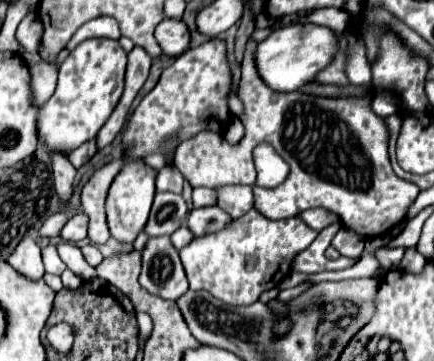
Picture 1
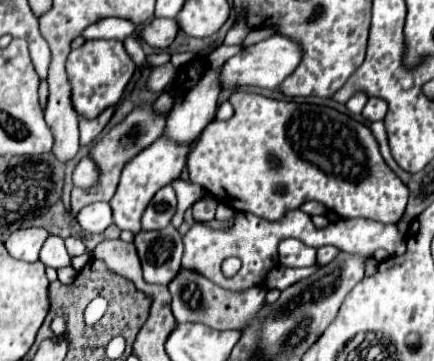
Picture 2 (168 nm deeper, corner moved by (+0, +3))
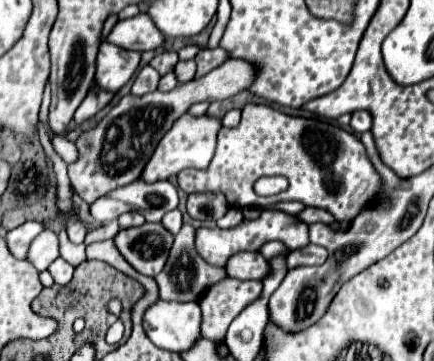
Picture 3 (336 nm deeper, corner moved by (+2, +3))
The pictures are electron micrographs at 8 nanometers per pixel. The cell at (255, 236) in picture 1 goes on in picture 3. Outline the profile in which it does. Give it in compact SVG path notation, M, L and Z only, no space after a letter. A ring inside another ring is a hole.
M263 211L259 219L255 221L243 221L241 225L233 227L233 229L219 229L219 227L203 227L197 231L197 251L201 253L201 257L211 263L211 265L219 265L225 267L227 259L239 251L259 251L259 247L267 241L281 241L285 243L289 249L301 249L309 243L307 239L307 225L297 221L293 215L281 213L281 211Z

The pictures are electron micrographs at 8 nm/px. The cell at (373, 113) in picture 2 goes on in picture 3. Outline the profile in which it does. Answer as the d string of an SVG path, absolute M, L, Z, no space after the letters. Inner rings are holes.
M355 111L351 115L351 129L355 133L365 133L371 129L371 113L369 111Z

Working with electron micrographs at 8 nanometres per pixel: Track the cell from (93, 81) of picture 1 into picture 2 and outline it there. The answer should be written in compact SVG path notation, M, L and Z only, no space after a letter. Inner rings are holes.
M93 39L93 41L85 41L81 47L69 53L65 69L71 83L73 109L77 111L79 117L97 117L103 109L115 105L121 99L123 89L135 71L135 63L125 53L121 41Z

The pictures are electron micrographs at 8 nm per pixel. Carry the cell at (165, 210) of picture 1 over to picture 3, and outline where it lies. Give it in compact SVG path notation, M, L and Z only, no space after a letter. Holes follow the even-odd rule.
M133 181L121 189L107 193L91 205L95 221L109 223L121 213L139 211L147 221L161 221L167 211L177 207L177 189L169 181Z

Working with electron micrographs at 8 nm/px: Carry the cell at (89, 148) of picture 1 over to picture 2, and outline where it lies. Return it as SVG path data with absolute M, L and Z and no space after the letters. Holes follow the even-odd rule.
M109 107L109 109L105 109L97 119L93 119L93 121L89 121L89 119L79 119L79 131L81 131L81 147L85 147L85 145L89 145L89 143L93 143L93 139L105 129L105 125L109 123L109 119L111 119L111 115L113 115L113 107Z

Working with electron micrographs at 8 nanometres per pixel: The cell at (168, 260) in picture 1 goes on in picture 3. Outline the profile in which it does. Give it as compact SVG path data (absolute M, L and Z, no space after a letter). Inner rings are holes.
M143 223L141 227L121 229L113 243L135 271L155 277L167 261L173 235L161 223Z

